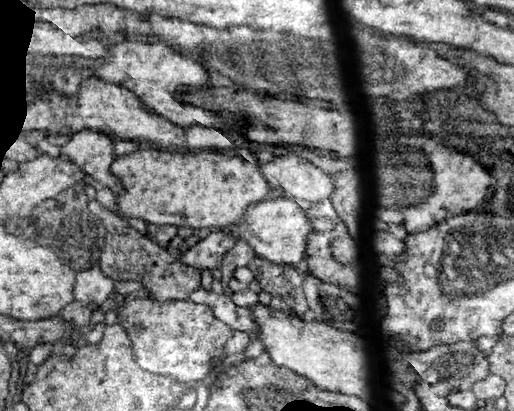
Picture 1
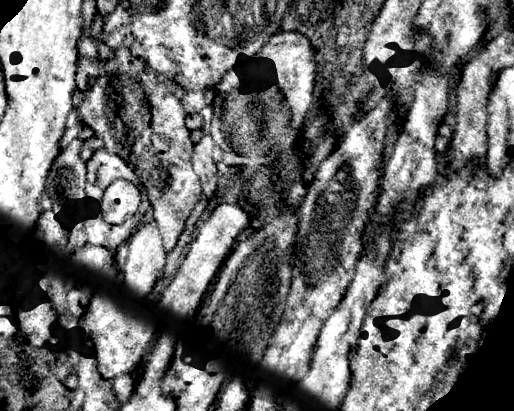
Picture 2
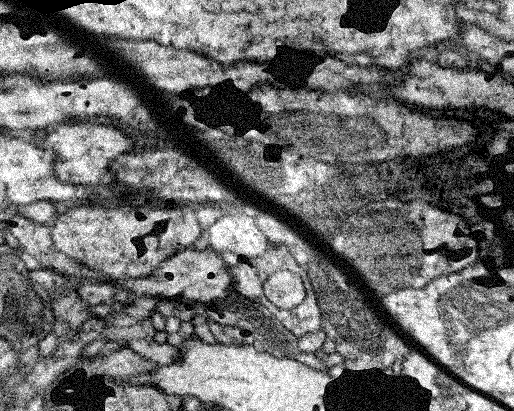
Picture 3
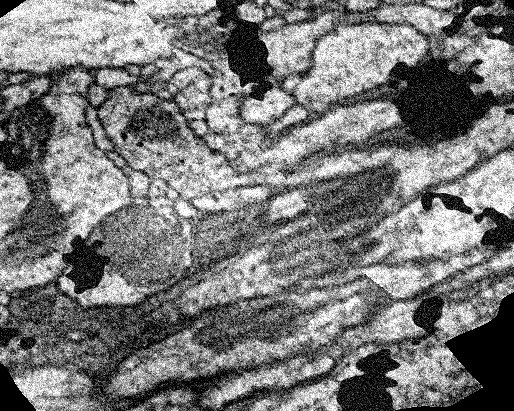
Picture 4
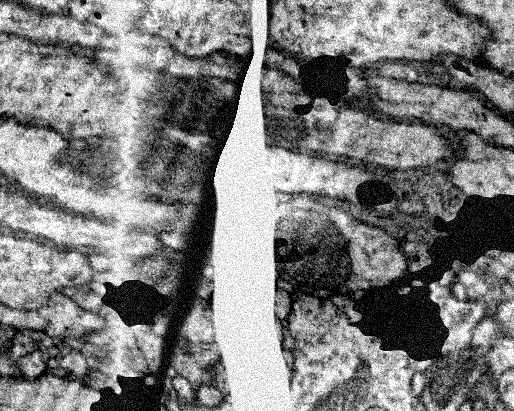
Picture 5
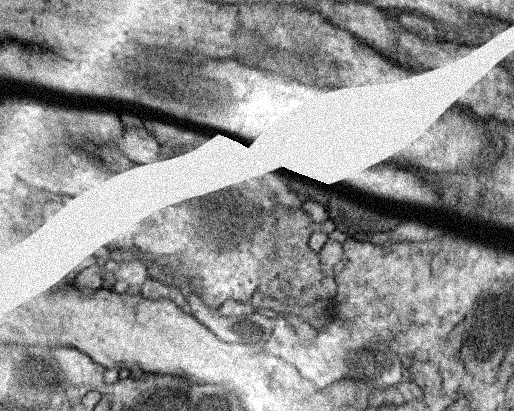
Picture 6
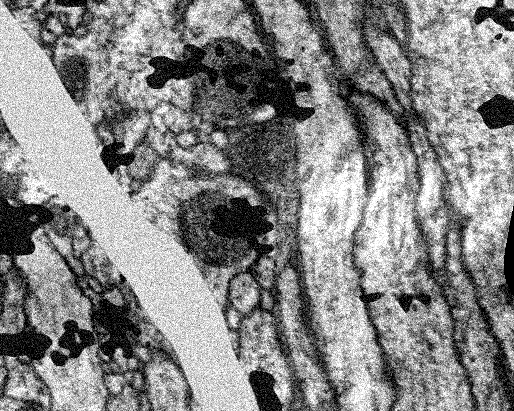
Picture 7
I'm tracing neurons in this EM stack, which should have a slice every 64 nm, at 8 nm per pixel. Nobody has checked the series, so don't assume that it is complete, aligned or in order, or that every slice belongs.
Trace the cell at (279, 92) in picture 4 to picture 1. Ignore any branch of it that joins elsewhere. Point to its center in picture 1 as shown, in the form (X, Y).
(296, 176)

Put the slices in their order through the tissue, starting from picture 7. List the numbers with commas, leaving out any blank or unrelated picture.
7, 6, 5, 4, 3, 2, 1

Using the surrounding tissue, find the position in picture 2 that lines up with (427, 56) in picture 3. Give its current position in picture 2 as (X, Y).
(438, 165)

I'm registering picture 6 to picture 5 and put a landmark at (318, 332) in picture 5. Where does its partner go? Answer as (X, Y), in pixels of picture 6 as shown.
(365, 278)

